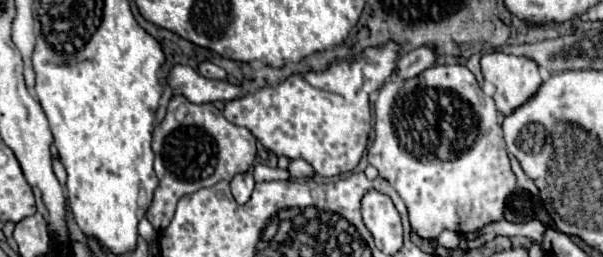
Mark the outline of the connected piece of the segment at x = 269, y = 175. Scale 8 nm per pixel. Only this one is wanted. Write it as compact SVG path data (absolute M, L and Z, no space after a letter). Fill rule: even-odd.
M257 164L253 170L255 182L265 182L265 180L289 180L289 172L281 168L269 168L267 164Z

